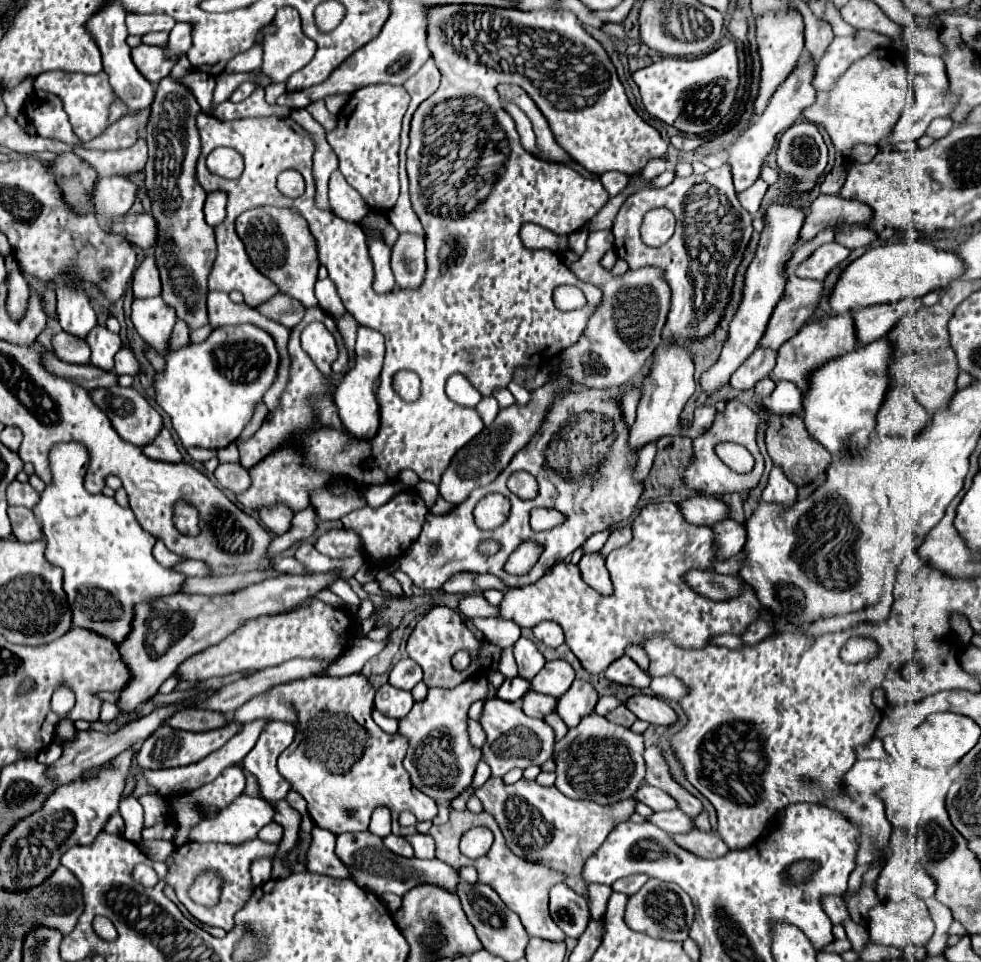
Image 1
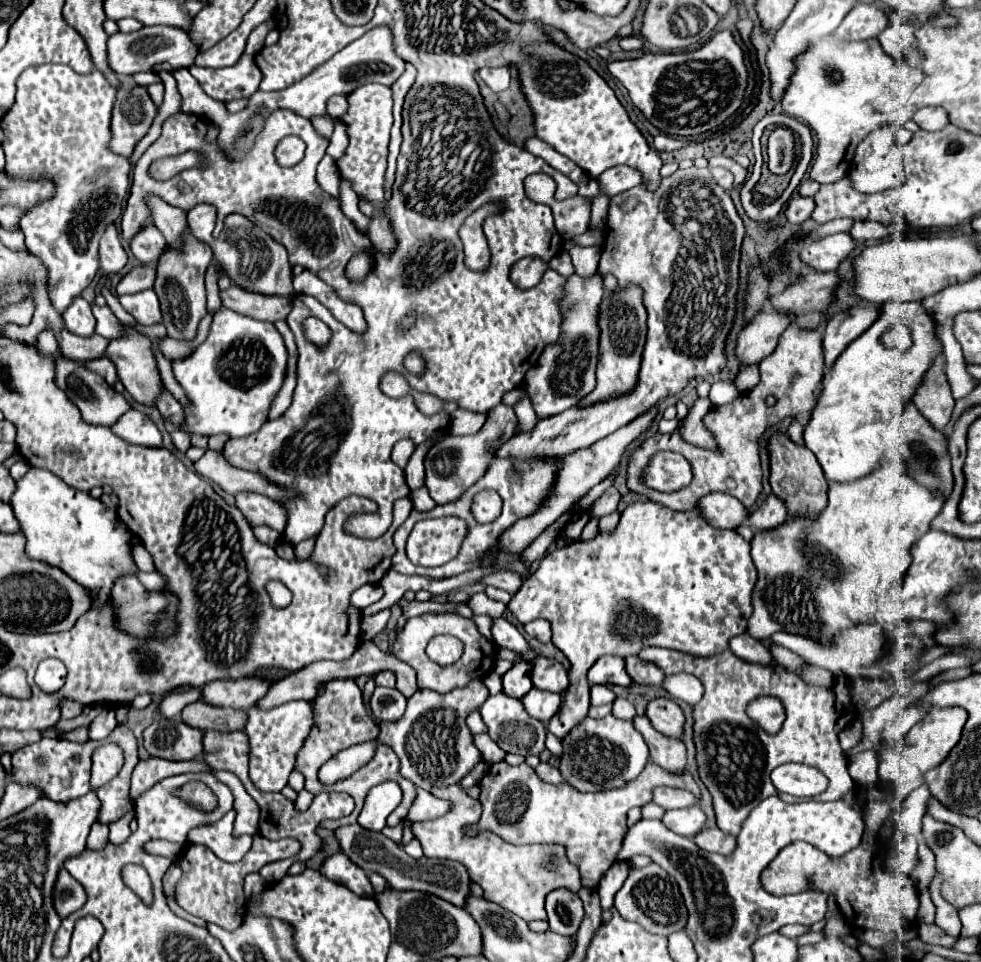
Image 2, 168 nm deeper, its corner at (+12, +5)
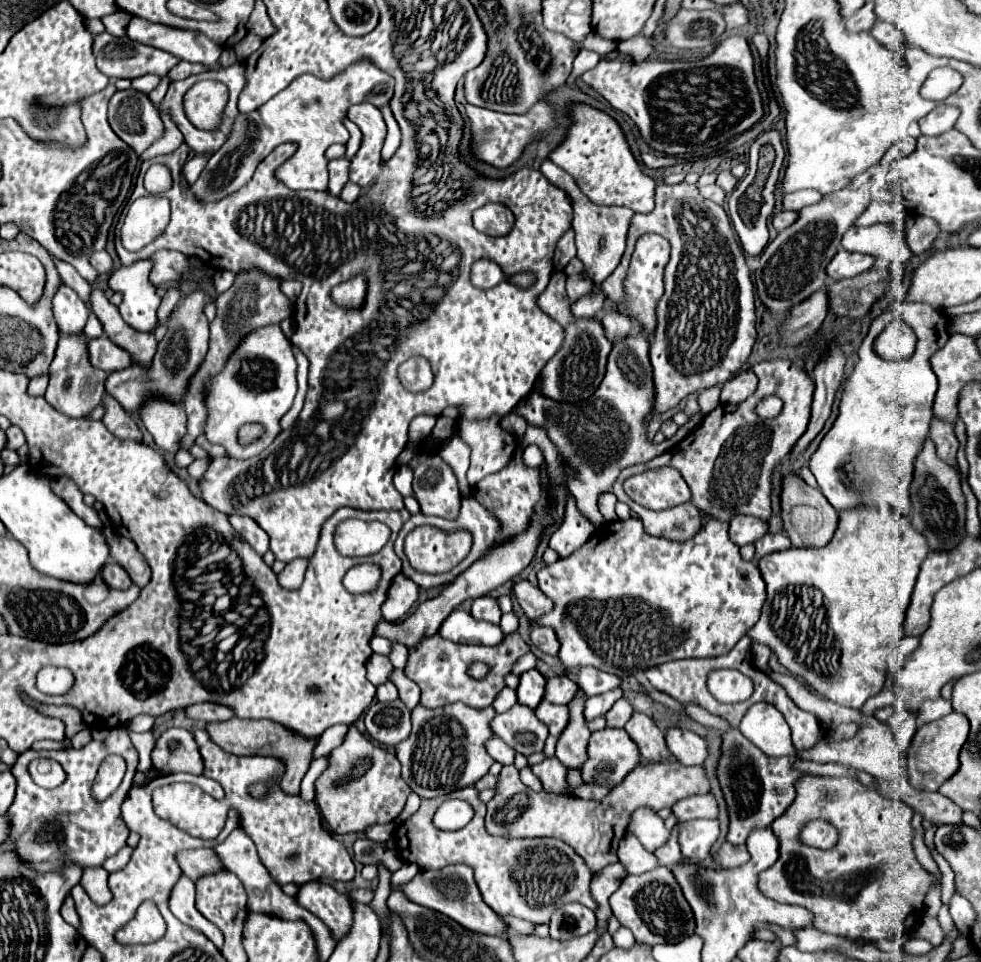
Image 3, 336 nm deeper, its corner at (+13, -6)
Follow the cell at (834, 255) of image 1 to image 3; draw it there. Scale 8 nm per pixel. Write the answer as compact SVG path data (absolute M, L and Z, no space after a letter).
M839 249L837 255L831 259L831 263L827 265L827 275L833 281L839 281L839 279L853 277L857 273L863 273L863 271L871 269L871 265L873 265L873 257Z

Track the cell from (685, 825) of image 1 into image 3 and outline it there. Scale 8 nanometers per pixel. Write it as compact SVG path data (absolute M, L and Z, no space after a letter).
M695 819L679 823L679 847L683 857L703 861L711 853L711 845L719 837L717 819Z

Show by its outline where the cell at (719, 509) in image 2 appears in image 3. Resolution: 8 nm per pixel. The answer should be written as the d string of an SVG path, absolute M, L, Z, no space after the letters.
M733 515L729 521L729 539L735 545L747 545L759 539L759 535L765 535L767 523L757 519L757 517L747 517L747 515Z

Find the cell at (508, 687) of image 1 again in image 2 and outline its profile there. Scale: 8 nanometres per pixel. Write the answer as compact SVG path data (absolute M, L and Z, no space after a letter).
M518 660L518 662L502 676L504 692L506 692L508 696L522 698L526 692L532 690L532 684L530 684L530 668L532 668L532 662Z

